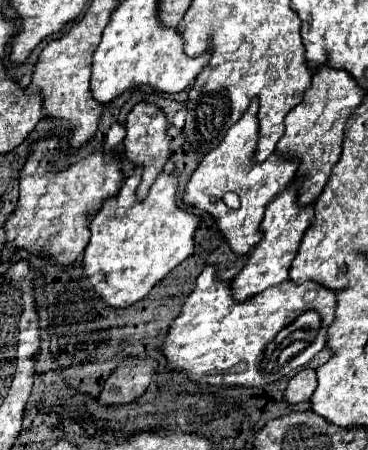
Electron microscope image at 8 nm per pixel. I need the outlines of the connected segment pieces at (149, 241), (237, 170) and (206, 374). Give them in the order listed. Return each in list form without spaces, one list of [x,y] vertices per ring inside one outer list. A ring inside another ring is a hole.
[[[142,167],[124,181],[120,193],[108,199],[90,221],[90,243],[84,249],[84,275],[104,297],[106,305],[128,307],[144,299],[150,289],[164,279],[194,251],[194,233],[202,221],[200,215],[184,211],[176,205],[178,173],[162,171],[152,185],[148,197],[138,201],[136,187],[140,185]]]
[[[252,99],[246,113],[240,117],[238,123],[234,123],[226,137],[220,141],[218,147],[208,151],[204,159],[200,161],[198,169],[192,173],[184,201],[188,205],[194,205],[206,213],[210,213],[224,239],[230,243],[232,251],[238,255],[248,253],[262,237],[262,217],[264,207],[296,177],[296,165],[298,161],[294,157],[284,157],[282,153],[272,153],[264,163],[254,161],[254,151],[258,143],[258,101]],[[234,191],[240,197],[240,207],[230,209],[224,203],[224,193]]]
[[[208,265],[196,279],[196,287],[190,293],[190,297],[184,303],[182,313],[176,317],[176,321],[170,325],[170,333],[162,345],[162,353],[168,359],[168,367],[176,371],[186,371],[192,381],[198,381],[202,385],[248,385],[248,387],[264,387],[266,383],[272,383],[284,375],[288,375],[292,369],[298,369],[306,365],[324,345],[326,345],[326,335],[328,327],[334,321],[334,311],[336,311],[336,291],[326,289],[320,283],[306,281],[306,283],[294,283],[294,281],[284,281],[276,287],[268,287],[264,293],[258,293],[246,301],[236,301],[232,287],[228,281],[218,279],[218,269],[214,265]],[[314,309],[320,313],[320,329],[314,337],[314,341],[304,347],[298,355],[288,357],[282,365],[274,363],[276,357],[264,355],[264,349],[274,337],[278,335],[280,329],[290,325],[298,315],[304,311]]]

